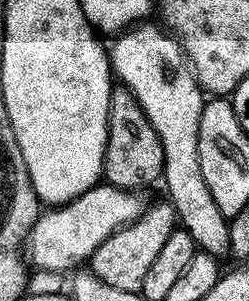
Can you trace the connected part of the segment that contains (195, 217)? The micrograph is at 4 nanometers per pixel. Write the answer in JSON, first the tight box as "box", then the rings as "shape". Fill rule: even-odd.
{"box":[109,22,229,257],"shape":[[[149,22],[132,26],[115,39],[117,41],[109,49],[110,70],[114,78],[131,91],[130,96],[138,102],[160,137],[164,153],[161,177],[180,226],[187,230],[202,252],[221,257],[229,251],[229,221],[211,198],[199,164],[199,118],[205,95],[176,38]]]}

